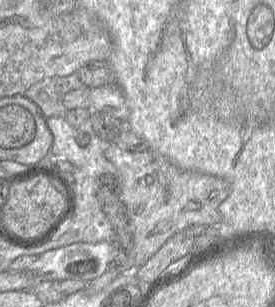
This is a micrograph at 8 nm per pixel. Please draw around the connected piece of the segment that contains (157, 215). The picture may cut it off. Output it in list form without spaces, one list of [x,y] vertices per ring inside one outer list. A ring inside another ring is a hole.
[[[112,142],[104,155],[118,170],[121,201],[129,215],[134,245],[127,252],[129,269],[138,269],[176,233],[194,225],[219,224],[220,204],[231,192],[230,183],[218,176],[183,170],[168,158],[147,150],[130,152]]]

